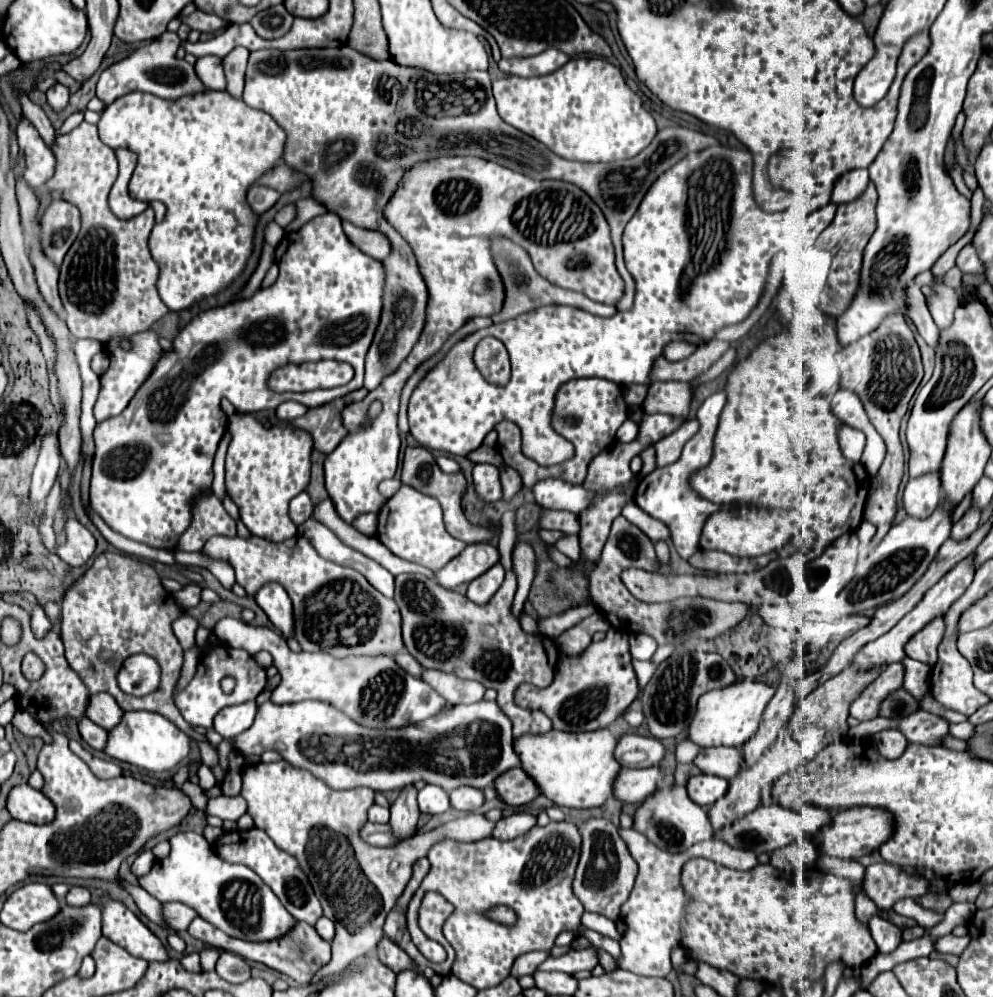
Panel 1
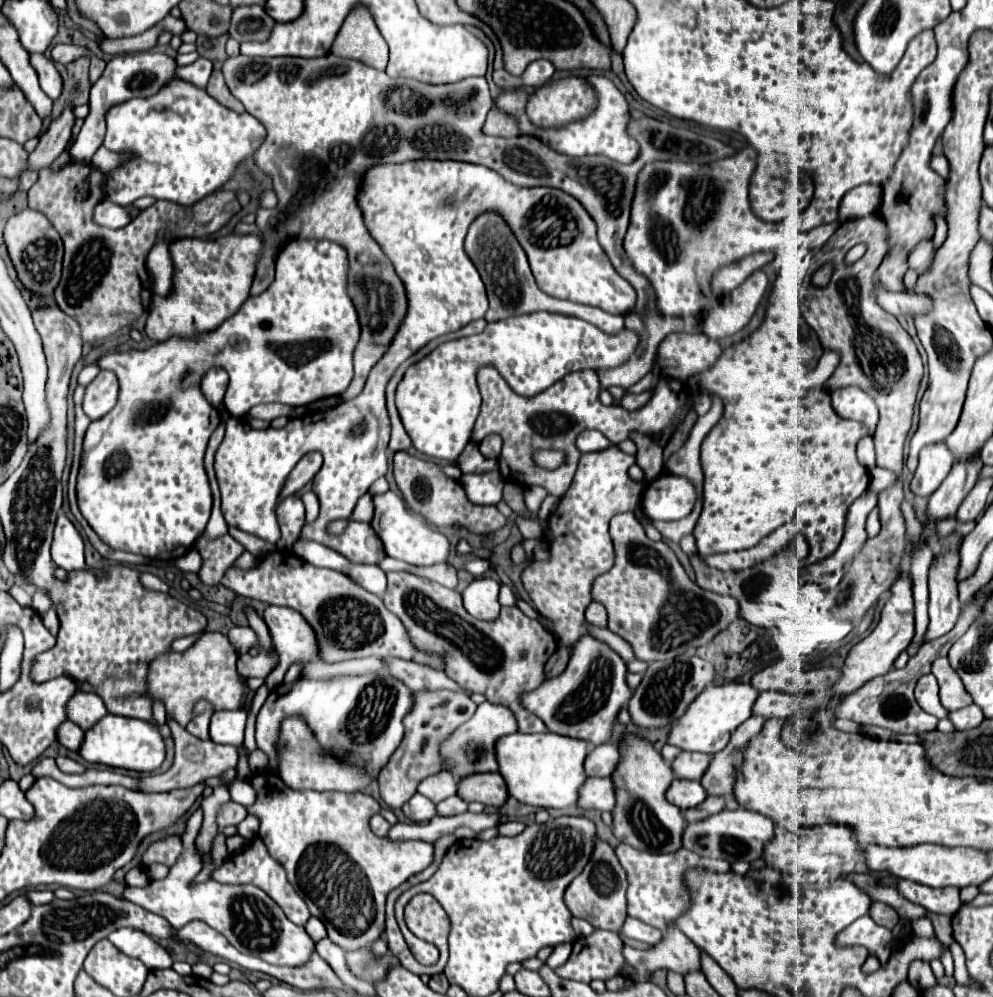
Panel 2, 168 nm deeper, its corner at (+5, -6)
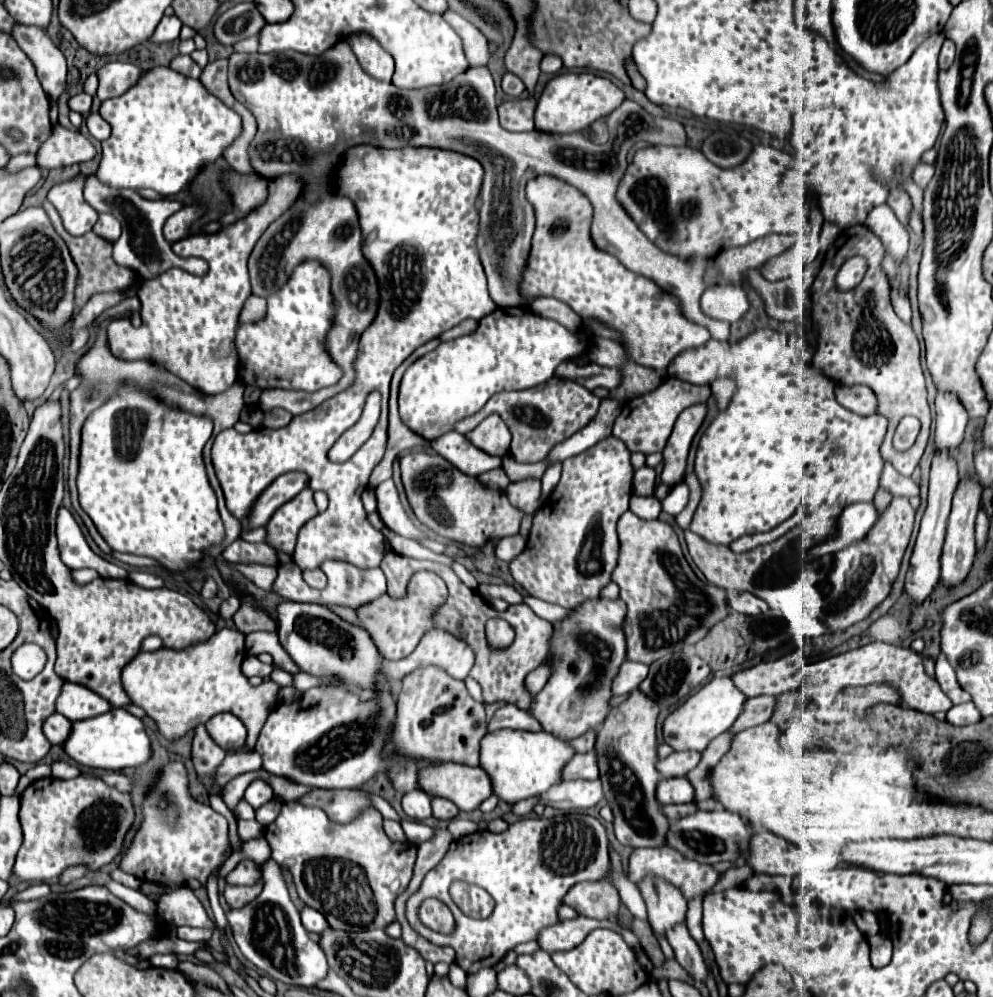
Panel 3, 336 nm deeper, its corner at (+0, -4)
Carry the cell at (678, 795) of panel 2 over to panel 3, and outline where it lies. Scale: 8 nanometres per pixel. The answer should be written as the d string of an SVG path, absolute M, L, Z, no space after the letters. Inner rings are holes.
M668 778L660 780L656 786L656 800L660 804L682 804L694 802L692 784L686 778Z

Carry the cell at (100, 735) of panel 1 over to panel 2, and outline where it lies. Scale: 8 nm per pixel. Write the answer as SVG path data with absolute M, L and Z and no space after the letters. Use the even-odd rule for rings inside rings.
M67 720L67 724L63 724L63 728L59 728L59 742L69 750L79 750L83 744L83 736L85 736L85 732L69 720Z

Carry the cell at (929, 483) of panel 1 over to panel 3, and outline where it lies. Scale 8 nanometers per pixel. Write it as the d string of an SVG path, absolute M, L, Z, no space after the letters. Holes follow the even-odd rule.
M954 392L936 394L936 446L938 450L956 450L962 442L968 412Z

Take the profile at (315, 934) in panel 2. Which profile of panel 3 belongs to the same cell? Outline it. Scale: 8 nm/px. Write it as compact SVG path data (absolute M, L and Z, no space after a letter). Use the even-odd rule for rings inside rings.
M304 906L304 908L300 910L300 916L302 916L302 926L304 926L308 932L318 932L318 934L320 934L322 930L328 928L326 918L324 918L320 912L316 912L314 908Z

